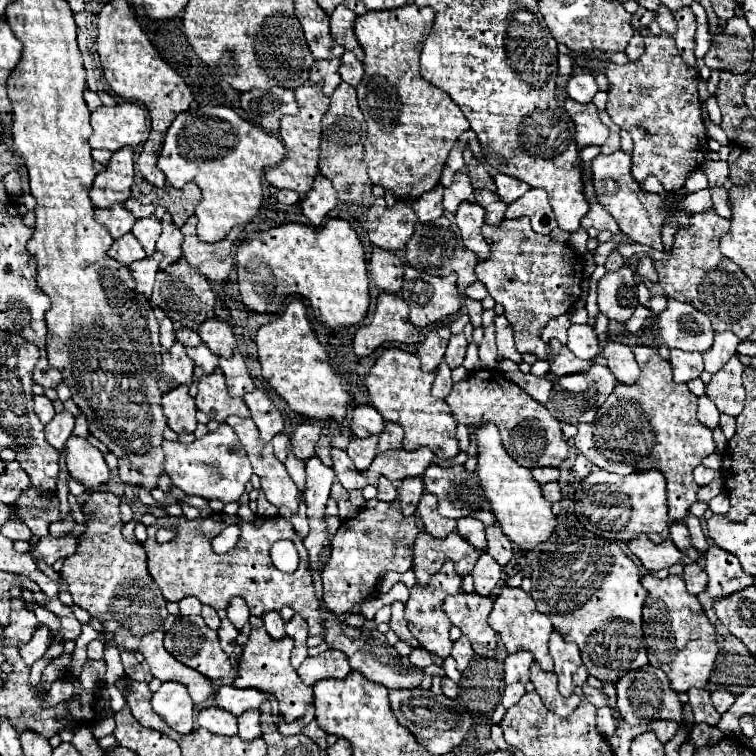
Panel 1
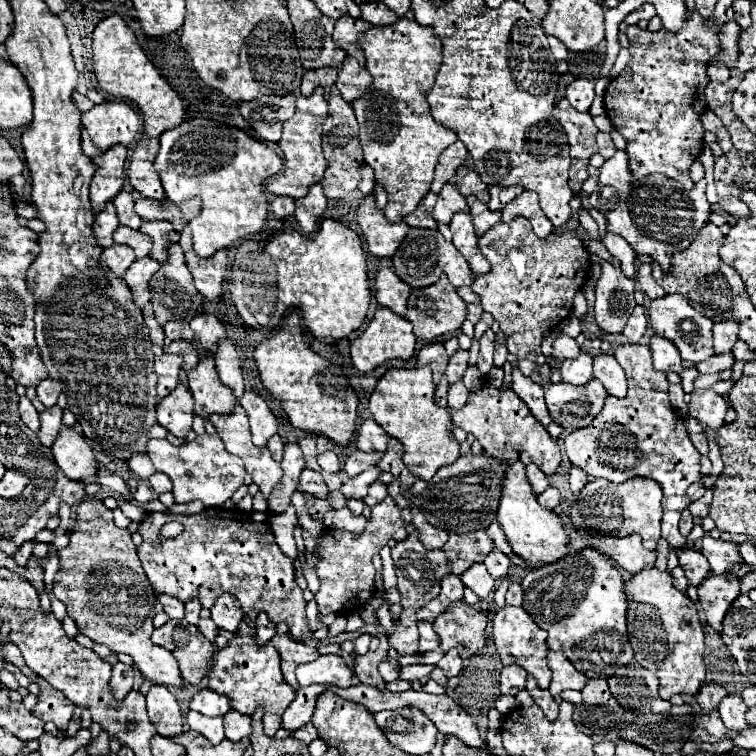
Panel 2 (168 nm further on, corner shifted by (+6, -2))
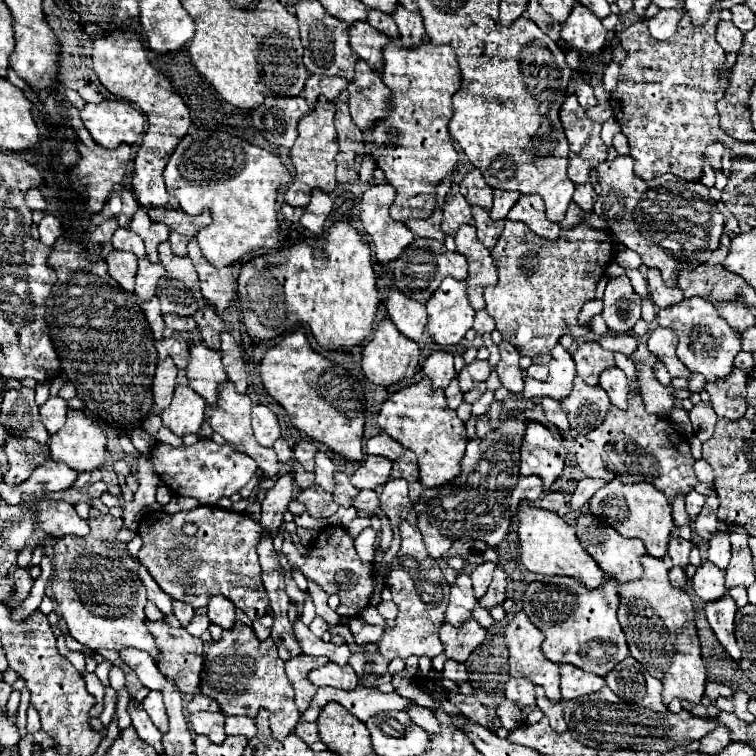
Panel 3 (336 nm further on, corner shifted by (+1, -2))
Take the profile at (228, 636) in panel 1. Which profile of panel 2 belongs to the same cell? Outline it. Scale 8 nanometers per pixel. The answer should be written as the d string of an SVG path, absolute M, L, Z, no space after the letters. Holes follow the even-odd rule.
M207 618L207 620L201 620L199 624L197 624L197 628L213 642L215 638L217 638L217 634L219 634L219 628L217 628L217 624L211 620L211 618Z

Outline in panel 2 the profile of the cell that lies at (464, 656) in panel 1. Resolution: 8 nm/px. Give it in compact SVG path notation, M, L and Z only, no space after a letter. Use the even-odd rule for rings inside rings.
M453 648L453 650L449 650L449 652L437 662L437 666L443 668L445 676L457 676L457 674L461 672L461 668L463 668L463 658L459 656L457 648Z

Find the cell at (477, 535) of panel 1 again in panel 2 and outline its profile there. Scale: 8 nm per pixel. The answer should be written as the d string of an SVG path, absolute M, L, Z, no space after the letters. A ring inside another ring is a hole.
M475 530L465 534L451 532L447 544L443 546L443 552L451 562L453 574L463 574L471 564L483 562L483 558L491 550L493 550L493 542L485 534L485 530Z

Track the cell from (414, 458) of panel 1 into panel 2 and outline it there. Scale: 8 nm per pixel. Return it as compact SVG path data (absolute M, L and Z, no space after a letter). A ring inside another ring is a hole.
M371 466L367 468L365 472L361 472L359 476L355 478L349 478L345 472L341 472L341 492L347 496L347 498L365 498L367 496L367 490L369 486L381 476L381 470L377 466Z

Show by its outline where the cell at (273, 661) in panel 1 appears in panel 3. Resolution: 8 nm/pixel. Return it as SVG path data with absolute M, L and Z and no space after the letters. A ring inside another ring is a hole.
M240 620L234 622L234 628L223 630L218 642L206 646L204 666L200 672L200 692L216 700L226 716L256 718L260 708L270 710L270 730L276 740L284 740L292 734L300 720L300 712L294 704L294 690L286 678L284 662L278 660L274 640L268 638L260 642L254 636L254 630L244 626Z

